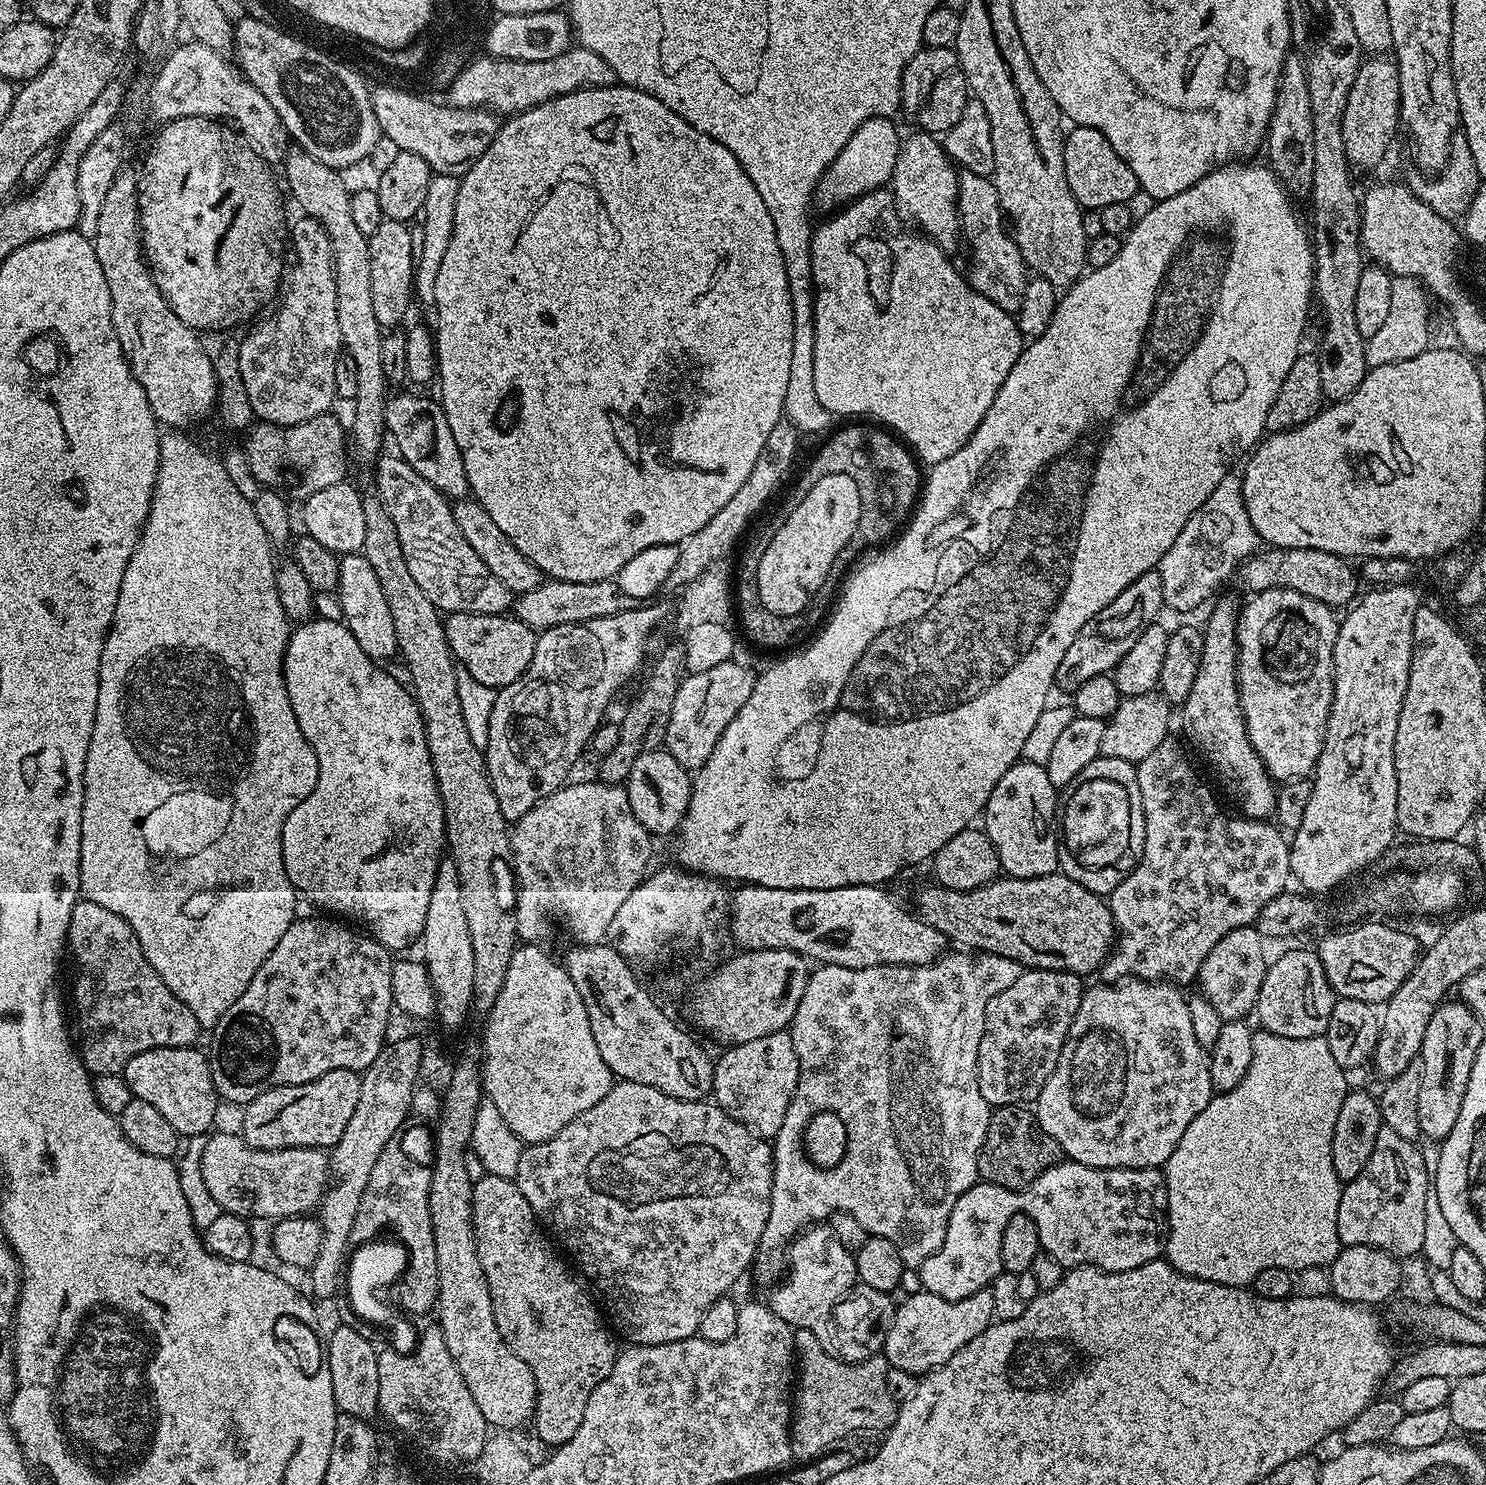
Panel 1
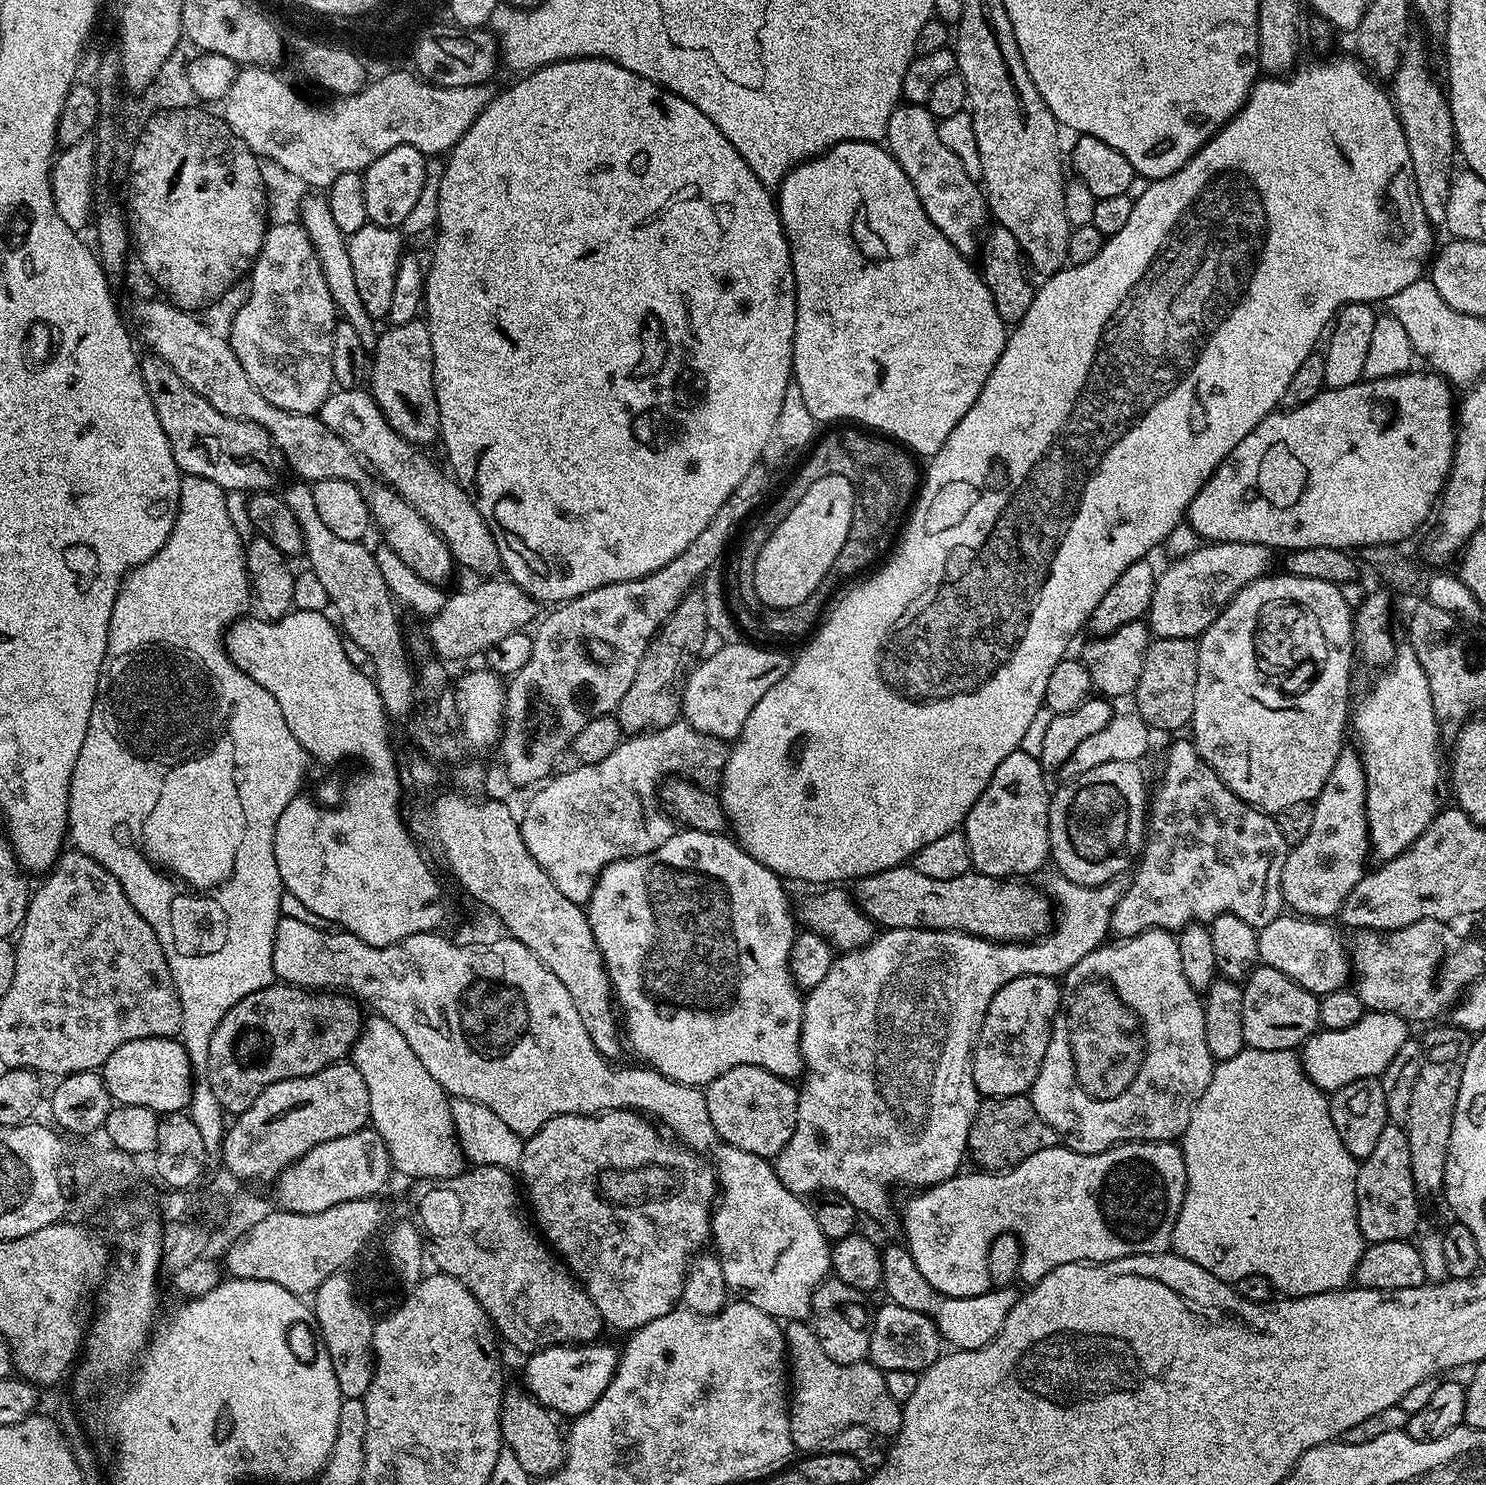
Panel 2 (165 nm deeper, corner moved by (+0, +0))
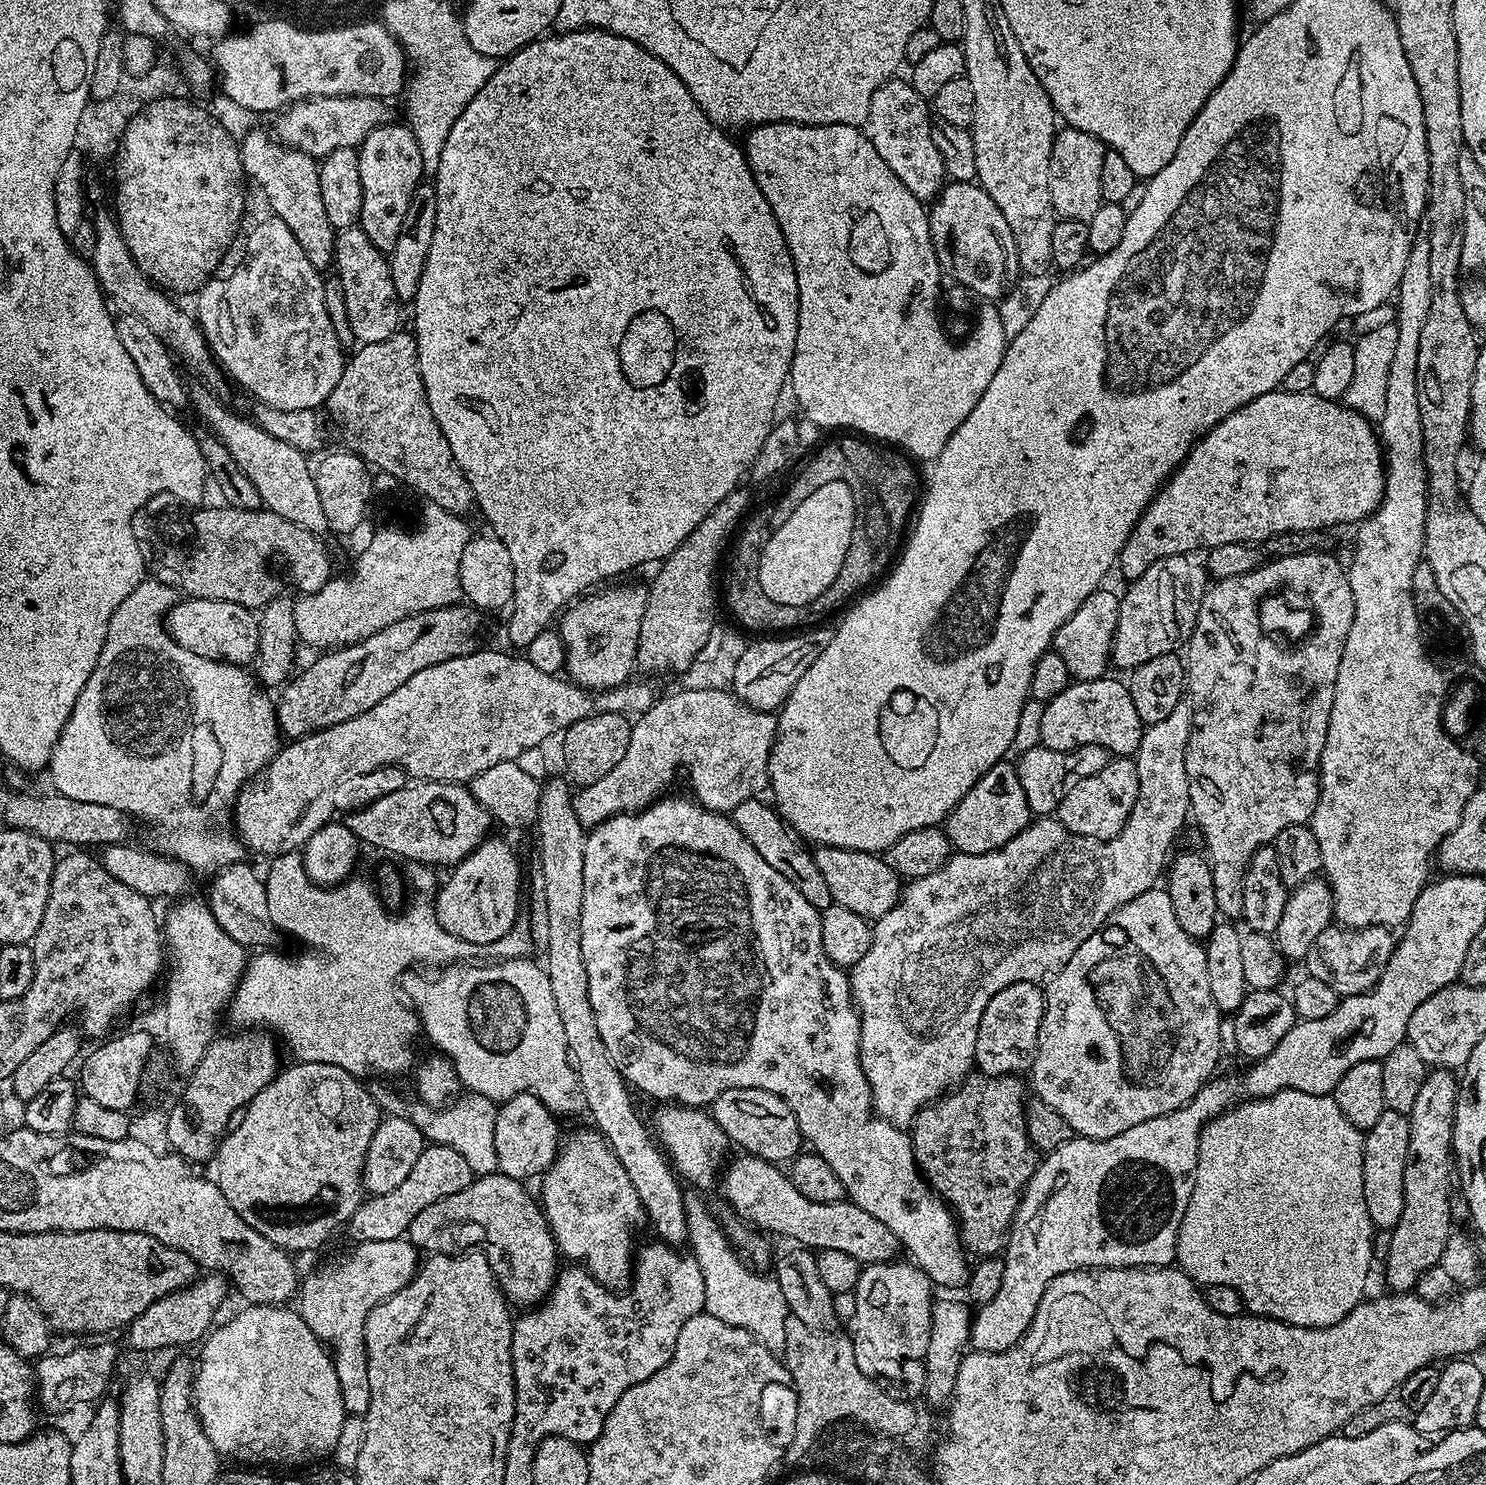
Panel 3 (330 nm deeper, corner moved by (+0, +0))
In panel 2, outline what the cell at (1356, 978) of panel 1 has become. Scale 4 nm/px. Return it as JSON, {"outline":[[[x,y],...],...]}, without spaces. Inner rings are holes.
{"outline":[[[1281,914],[1274,918],[1274,922],[1270,922],[1266,925],[1266,927],[1259,929],[1256,941],[1258,942],[1258,954],[1260,955],[1259,963],[1266,968],[1274,968],[1281,972],[1282,974],[1286,974],[1288,978],[1293,980],[1294,982],[1298,982],[1300,986],[1305,988],[1306,990],[1310,990],[1313,994],[1322,998],[1326,994],[1330,994],[1331,992],[1337,992],[1340,988],[1345,987],[1349,983],[1350,980],[1350,952],[1346,947],[1346,940],[1344,944],[1344,940],[1339,936],[1338,933],[1335,932],[1334,929],[1331,928],[1331,923],[1325,922],[1320,918],[1305,918],[1299,914]]]}

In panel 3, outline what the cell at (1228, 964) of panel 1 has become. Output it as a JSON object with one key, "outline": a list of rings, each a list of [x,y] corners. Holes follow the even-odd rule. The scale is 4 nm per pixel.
{"outline":[[[1326,553],[1298,554],[1296,557],[1272,558],[1252,573],[1216,580],[1205,591],[1196,625],[1186,645],[1186,692],[1192,705],[1192,729],[1184,751],[1186,778],[1190,786],[1191,819],[1196,819],[1204,844],[1208,847],[1207,859],[1212,865],[1214,878],[1214,902],[1221,917],[1236,922],[1244,914],[1244,873],[1248,863],[1259,848],[1271,845],[1282,830],[1291,824],[1308,824],[1320,793],[1320,755],[1326,746],[1326,730],[1330,722],[1330,710],[1334,702],[1334,682],[1338,678],[1338,662],[1342,662],[1342,650],[1346,646],[1346,634],[1350,634],[1350,622],[1354,622],[1354,594],[1350,590],[1345,565]]]}

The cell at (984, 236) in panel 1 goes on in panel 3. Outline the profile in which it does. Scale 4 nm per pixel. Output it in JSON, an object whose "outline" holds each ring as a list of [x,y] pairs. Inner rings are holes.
{"outline":[[[900,79],[887,80],[874,90],[866,135],[874,150],[878,150],[878,158],[898,174],[902,186],[906,186],[906,190],[921,202],[932,202],[943,192],[946,183],[942,154],[938,154],[938,146],[934,146],[932,137],[934,116],[929,101],[924,100],[907,79]]]}

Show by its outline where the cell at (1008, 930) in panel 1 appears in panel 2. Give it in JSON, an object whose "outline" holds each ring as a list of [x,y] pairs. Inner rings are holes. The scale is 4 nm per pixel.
{"outline":[[[910,866],[882,870],[873,876],[861,876],[855,881],[854,899],[873,925],[881,929],[929,928],[935,932],[969,932],[997,942],[1031,942],[1051,933],[1054,927],[1054,904],[1047,891],[1031,888],[1028,882],[1016,878],[987,876],[975,870],[962,874],[962,878],[939,880],[926,878]]]}

